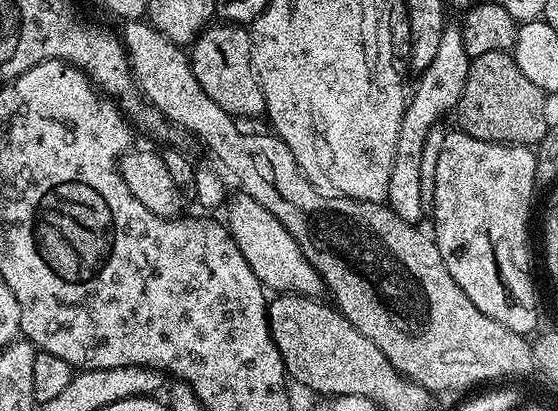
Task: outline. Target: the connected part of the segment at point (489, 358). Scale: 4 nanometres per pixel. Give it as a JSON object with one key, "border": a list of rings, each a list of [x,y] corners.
{"border":[[[144,19],[130,20],[124,25],[123,43],[126,52],[129,54],[129,62],[133,70],[133,75],[139,85],[140,91],[144,97],[165,117],[166,121],[178,124],[181,128],[186,128],[189,132],[194,132],[199,139],[205,140],[205,144],[221,159],[221,164],[234,176],[235,179],[241,180],[240,187],[251,198],[255,198],[255,202],[259,202],[259,206],[263,206],[279,221],[286,230],[291,234],[291,238],[297,240],[297,245],[303,250],[303,254],[311,262],[311,266],[321,275],[324,287],[333,291],[332,299],[335,301],[336,307],[355,327],[367,338],[371,338],[371,342],[375,342],[375,346],[379,346],[379,350],[383,350],[383,354],[395,366],[395,370],[399,370],[410,380],[416,381],[424,388],[429,389],[430,393],[437,392],[461,392],[464,388],[477,388],[480,384],[483,386],[493,386],[498,382],[513,382],[516,376],[529,376],[535,372],[535,363],[533,356],[533,344],[522,333],[515,330],[507,330],[507,326],[503,326],[503,322],[495,322],[495,318],[487,318],[487,314],[483,314],[483,310],[479,310],[479,306],[475,306],[475,302],[471,302],[471,298],[467,298],[467,294],[463,294],[463,290],[459,290],[459,282],[455,282],[455,278],[451,278],[451,270],[447,270],[447,266],[443,262],[443,258],[437,249],[437,242],[433,239],[428,231],[424,232],[424,227],[408,224],[403,222],[403,218],[399,218],[399,214],[395,214],[384,203],[374,202],[371,200],[353,200],[349,196],[338,196],[330,194],[319,189],[309,181],[301,172],[299,162],[295,162],[295,154],[291,154],[291,150],[287,146],[287,142],[283,142],[276,134],[268,134],[269,136],[256,136],[253,132],[241,133],[237,129],[238,121],[227,110],[223,110],[223,106],[219,106],[219,102],[211,102],[211,98],[207,98],[207,94],[203,90],[203,86],[199,86],[199,82],[193,73],[193,65],[190,57],[181,49],[182,45],[176,40],[171,40],[165,36],[152,24]]]}

